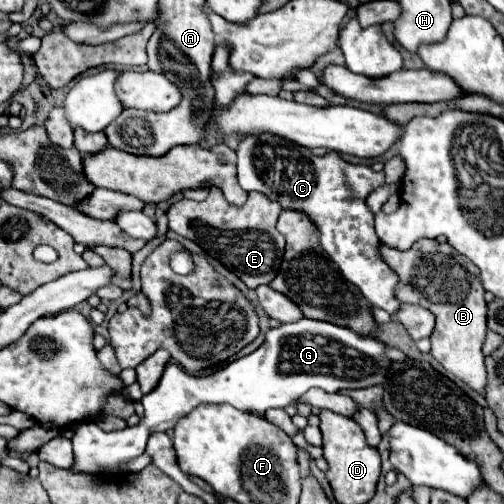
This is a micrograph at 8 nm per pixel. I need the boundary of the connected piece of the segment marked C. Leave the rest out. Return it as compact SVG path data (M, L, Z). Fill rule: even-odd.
M268 132L242 138L236 154L238 182L246 192L262 192L284 210L296 210L308 216L320 232L322 250L340 268L344 278L356 284L372 306L390 314L398 312L400 302L394 296L398 276L378 256L380 240L374 232L374 214L366 206L366 196L384 184L384 172L374 172L370 166L362 164L350 164L342 160L338 152L314 156L308 148Z

